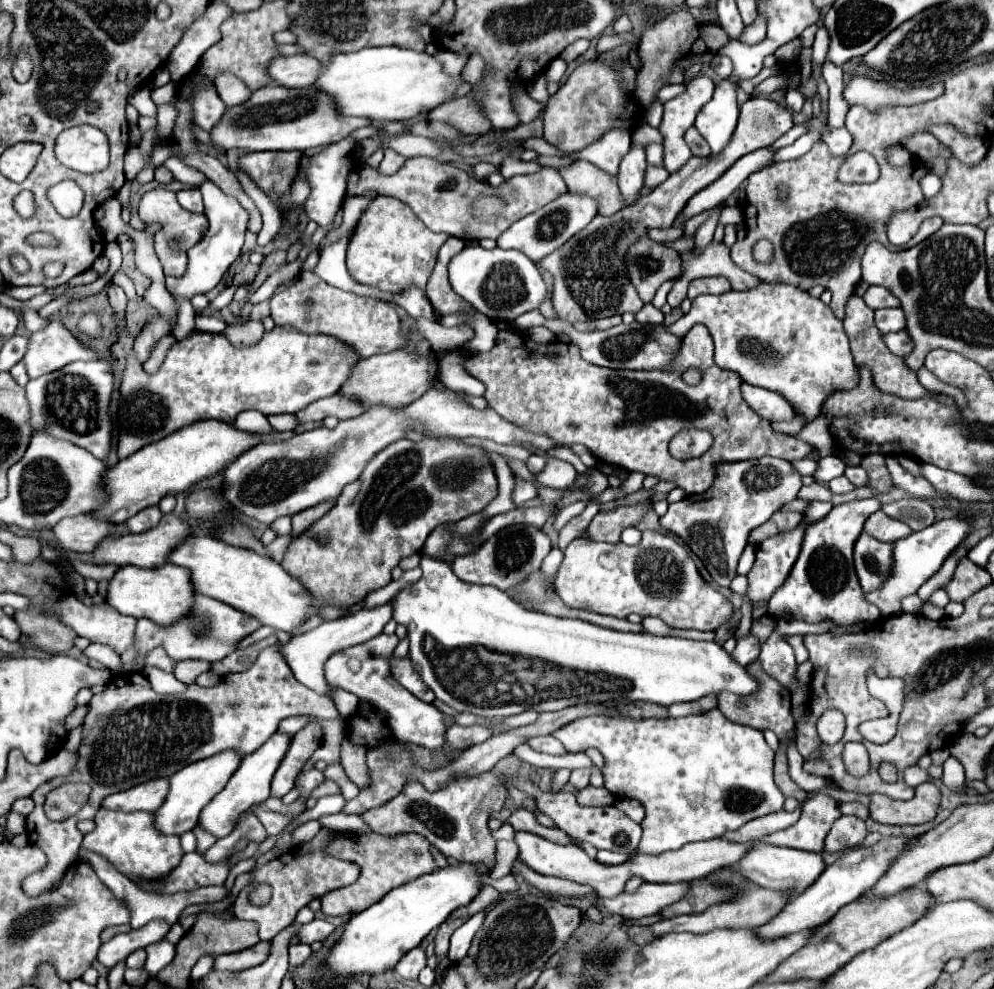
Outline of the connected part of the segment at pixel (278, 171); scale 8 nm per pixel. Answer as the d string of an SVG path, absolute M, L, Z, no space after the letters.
M259 151L245 155L241 167L265 193L275 191L283 195L293 183L299 159L299 151Z

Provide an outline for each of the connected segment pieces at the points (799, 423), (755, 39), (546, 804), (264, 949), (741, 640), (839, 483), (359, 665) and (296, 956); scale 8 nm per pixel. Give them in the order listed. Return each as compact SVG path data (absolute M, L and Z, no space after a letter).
M793 407L793 417L789 421L772 423L772 427L776 433L795 435L803 428L803 423L805 423L805 415L797 413L797 409Z
M759 15L759 19L753 25L747 25L743 29L743 33L739 35L739 41L745 43L745 45L757 45L757 43L761 43L765 39L765 27L767 27L765 19L763 19L763 15Z
M523 775L517 777L513 781L513 785L517 789L533 795L539 811L549 815L559 829L563 829L567 835L579 839L581 843L591 843L597 849L609 849L609 851L615 851L615 853L627 853L627 855L635 853L639 839L641 839L641 825L635 823L633 819L629 819L617 807L613 807L613 805L609 805L609 807L581 807L581 805L577 805L573 793L565 793L565 791L561 791L561 793L541 793L531 783L531 779L523 777Z
M257 943L255 947L249 947L245 951L237 951L237 953L229 953L229 955L219 955L215 957L215 967L217 971L231 971L231 973L239 973L251 967L261 965L269 955L269 943Z
M747 633L745 637L737 637L735 635L735 639L737 639L737 647L731 653L731 657L735 661L739 661L743 665L749 665L751 661L755 661L759 657L759 653L761 653L761 641L753 633Z
M837 477L837 479L833 479L833 481L829 483L829 489L831 489L833 493L849 493L849 491L853 491L853 485L849 483L847 477Z
M377 635L375 639L355 645L355 647L345 647L339 653L333 653L327 663L325 663L325 679L331 687L341 687L341 689L355 694L361 700L371 701L377 709L389 713L389 727L393 735L403 742L417 743L427 749L437 749L445 743L445 723L443 723L443 713L429 703L423 703L421 699L415 697L409 691L403 691L399 683L391 679L389 667L389 657L393 649L397 647L399 639L397 635Z
M301 943L291 945L289 947L289 961L291 961L289 971L297 969L299 965L303 965L303 961L305 961L305 959L307 959L311 953L312 949L310 945L301 945Z

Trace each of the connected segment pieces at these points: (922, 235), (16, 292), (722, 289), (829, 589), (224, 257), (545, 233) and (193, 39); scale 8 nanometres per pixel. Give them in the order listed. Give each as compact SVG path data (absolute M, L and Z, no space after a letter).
M929 217L929 219L925 219L923 223L921 223L921 227L919 227L919 231L915 233L915 237L905 245L905 247L915 247L917 243L921 243L923 239L927 239L929 235L933 235L935 231L939 231L939 227L943 225L943 219L941 217Z
M5 287L3 293L13 297L13 299L21 299L21 301L27 301L39 293L43 293L45 289L43 287Z
M711 277L711 279L695 279L689 285L689 299L693 301L697 295L721 295L727 293L731 285L723 277Z
M861 499L833 507L823 519L811 523L805 531L801 555L787 583L771 597L769 611L773 617L791 615L807 623L833 619L835 625L851 625L879 619L879 609L865 599L853 565L853 545L863 529L865 519L881 509L877 499Z
M207 181L201 187L203 201L205 201L205 215L209 219L209 231L205 233L205 239L189 249L189 265L187 273L177 279L177 277L165 277L167 289L173 291L173 299L179 303L181 299L191 299L197 293L207 293L211 291L223 277L223 273L229 269L229 265L239 257L245 231L247 231L247 221L249 213L235 201L235 197L225 195L215 183Z
M573 193L561 195L555 201L547 203L543 209L519 219L517 223L513 223L499 239L497 245L501 249L517 249L521 253L525 253L531 261L539 261L545 255L549 255L551 251L559 249L563 243L567 243L573 235L577 235L593 217L595 217L595 201L587 199L587 197L579 197Z
M213 1L203 19L197 19L183 33L179 45L173 49L167 61L173 83L179 83L183 77L187 77L201 59L201 55L221 39L219 27L229 15L233 15L233 9L225 1Z

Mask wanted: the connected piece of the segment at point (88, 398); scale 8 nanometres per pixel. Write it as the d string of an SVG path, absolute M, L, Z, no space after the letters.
M75 361L67 367L31 379L25 387L31 427L45 431L55 439L65 439L87 449L97 459L107 459L111 449L111 421L107 415L109 397L113 391L113 375L109 361Z

